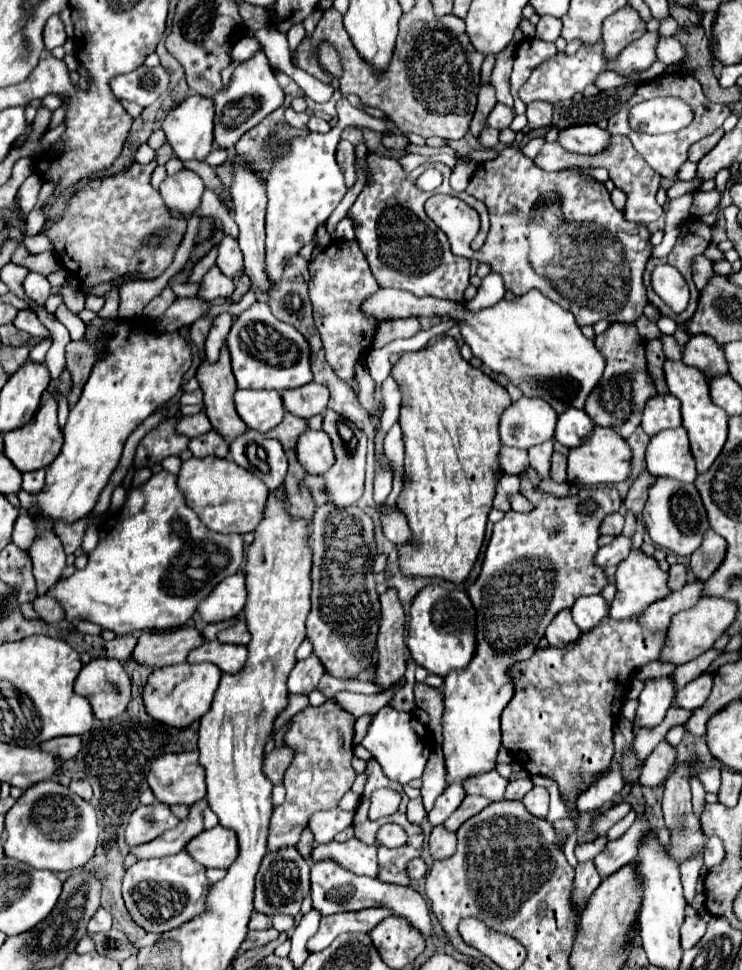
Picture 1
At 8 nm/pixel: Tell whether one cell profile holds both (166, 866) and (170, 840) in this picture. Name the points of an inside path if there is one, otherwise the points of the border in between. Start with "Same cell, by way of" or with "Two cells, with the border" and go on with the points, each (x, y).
Two cells, with the border (138, 858), (161, 858), (169, 855), (174, 855), (185, 850)

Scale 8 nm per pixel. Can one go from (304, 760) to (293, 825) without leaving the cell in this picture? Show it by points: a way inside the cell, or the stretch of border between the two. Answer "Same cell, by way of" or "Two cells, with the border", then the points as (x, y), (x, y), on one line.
Same cell, by way of (317, 774), (313, 786), (302, 795)

